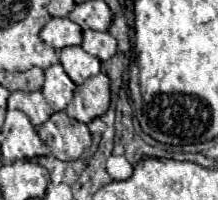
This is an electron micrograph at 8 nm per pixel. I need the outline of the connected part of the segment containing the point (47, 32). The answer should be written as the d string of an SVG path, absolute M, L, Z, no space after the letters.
M51 18L41 30L41 38L55 50L81 44L81 28L69 18Z

